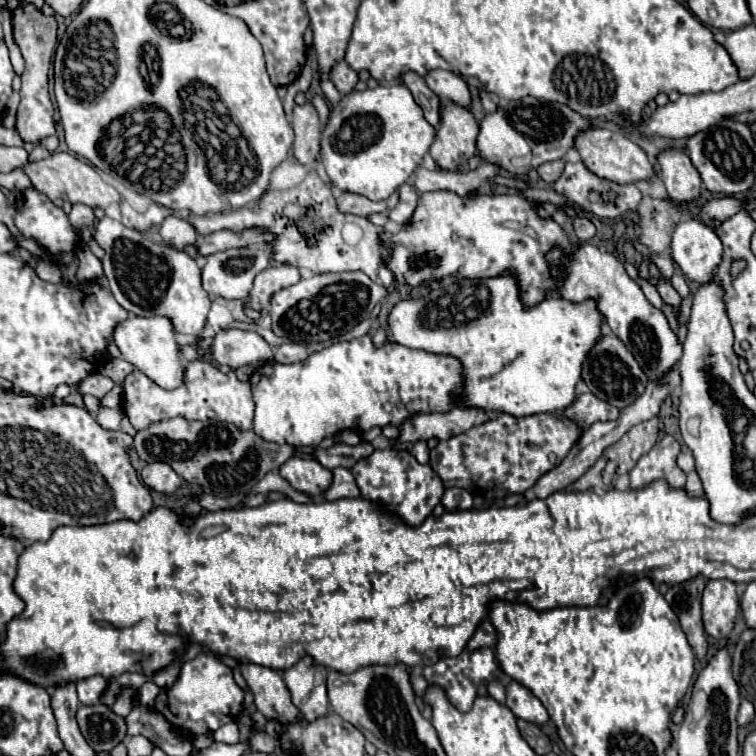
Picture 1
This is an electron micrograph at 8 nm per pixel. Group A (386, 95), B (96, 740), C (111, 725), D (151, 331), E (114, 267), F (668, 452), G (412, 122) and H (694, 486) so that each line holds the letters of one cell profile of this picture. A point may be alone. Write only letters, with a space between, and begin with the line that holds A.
A G
B C
D
E
F
H

